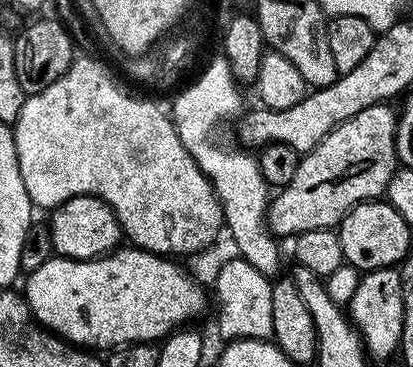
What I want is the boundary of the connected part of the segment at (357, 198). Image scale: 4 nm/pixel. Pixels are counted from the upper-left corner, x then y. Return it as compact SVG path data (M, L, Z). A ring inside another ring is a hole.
M378 103L369 109L361 109L357 117L349 117L337 129L333 129L319 142L312 151L306 152L297 165L297 174L293 181L285 185L278 192L279 195L270 200L267 208L265 226L272 235L294 237L305 233L309 229L322 227L338 228L349 212L358 205L368 201L375 201L386 192L389 181L395 176L397 160L395 157L395 120L396 108L387 103Z

